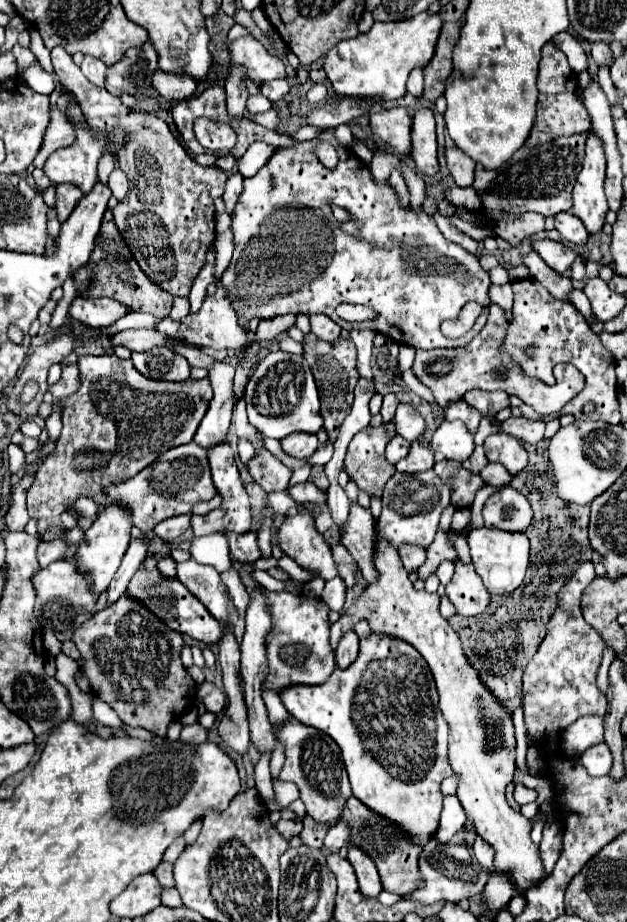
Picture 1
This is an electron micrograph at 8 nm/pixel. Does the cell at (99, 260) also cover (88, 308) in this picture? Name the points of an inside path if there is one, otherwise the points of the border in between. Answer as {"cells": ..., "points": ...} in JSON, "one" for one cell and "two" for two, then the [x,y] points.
{"cells":"two","points":[[75,298],[93,299],[100,297],[109,297],[112,299],[117,299],[119,300],[119,302],[126,304],[128,307],[131,307],[131,312]]}

